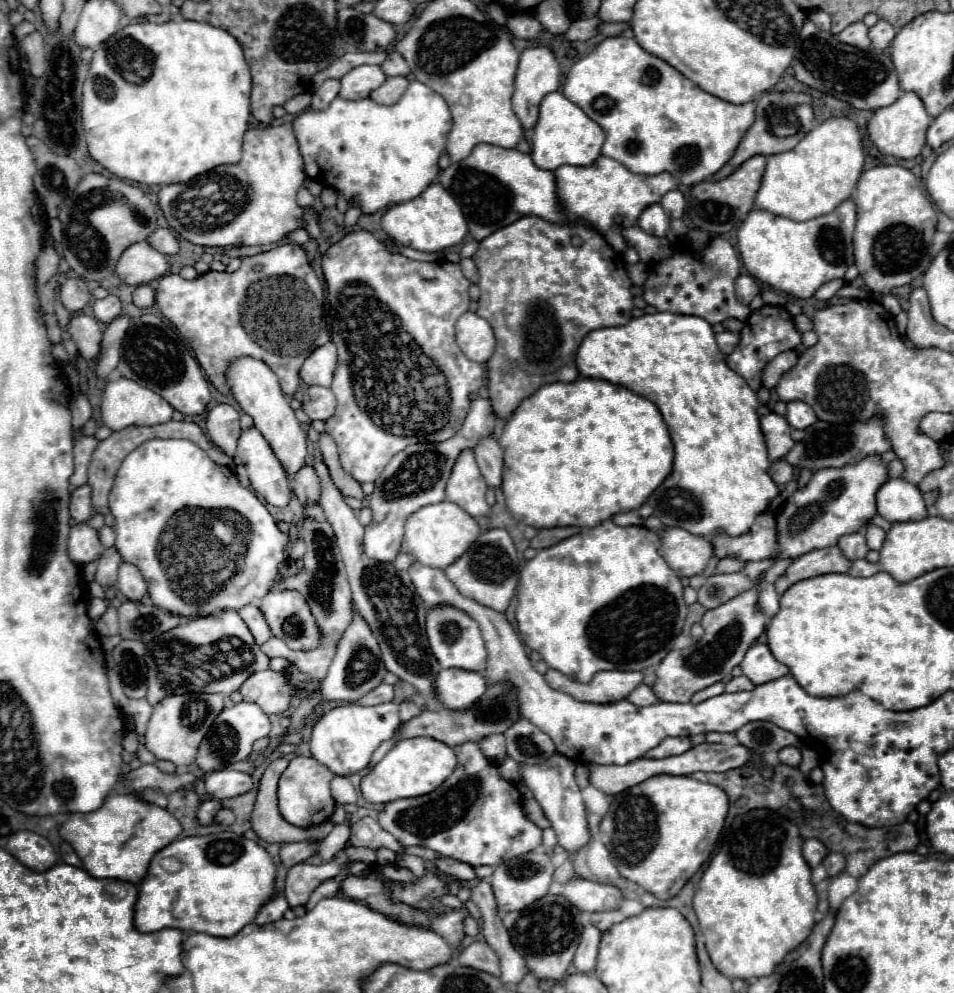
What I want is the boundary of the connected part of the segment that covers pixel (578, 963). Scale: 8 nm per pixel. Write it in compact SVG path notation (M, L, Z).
M585 923L583 933L581 933L581 943L579 943L575 959L573 959L573 965L579 971L591 971L595 967L599 939L601 939L601 931L593 923Z

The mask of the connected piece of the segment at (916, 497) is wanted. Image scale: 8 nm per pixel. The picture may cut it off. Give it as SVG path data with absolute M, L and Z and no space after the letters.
M889 479L877 491L877 513L891 521L919 521L927 517L923 493L903 479Z

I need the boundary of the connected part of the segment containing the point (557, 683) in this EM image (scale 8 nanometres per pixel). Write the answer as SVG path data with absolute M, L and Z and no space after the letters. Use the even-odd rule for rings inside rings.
M549 669L545 673L545 681L561 691L571 695L577 701L589 703L615 703L625 699L641 681L643 673L636 671L599 671L589 683L579 683L575 679L565 677L563 673Z

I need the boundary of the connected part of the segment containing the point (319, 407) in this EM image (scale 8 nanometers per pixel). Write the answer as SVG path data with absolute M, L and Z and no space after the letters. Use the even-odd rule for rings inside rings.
M307 387L301 403L303 403L301 409L311 419L327 421L335 411L335 395L327 387Z

